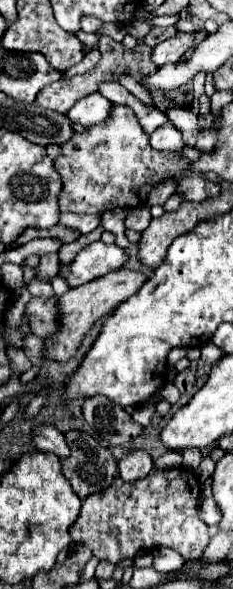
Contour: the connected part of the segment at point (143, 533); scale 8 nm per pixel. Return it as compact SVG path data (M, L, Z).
M153 469L147 477L137 479L137 481L123 481L123 479L115 479L111 483L111 487L89 495L83 505L81 505L81 513L77 517L77 521L71 525L69 535L75 543L87 545L93 553L93 557L97 559L109 559L111 563L117 563L121 559L133 559L139 551L147 551L153 547L171 547L175 549L185 561L189 559L199 559L205 551L205 547L209 545L209 527L199 519L197 515L197 507L199 507L199 497L201 497L201 487L199 487L199 479L193 471L189 469L169 469L169 471L161 471L161 469Z

